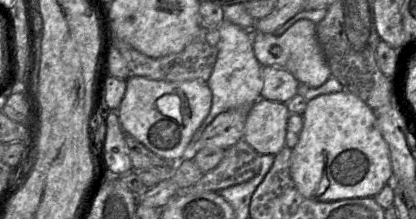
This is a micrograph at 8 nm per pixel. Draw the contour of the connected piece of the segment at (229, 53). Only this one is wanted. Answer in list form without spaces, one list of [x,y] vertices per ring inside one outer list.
[[[223,20],[218,26],[220,39],[218,42],[218,55],[212,73],[207,80],[207,85],[212,92],[212,104],[207,117],[199,128],[194,132],[189,142],[183,159],[193,159],[197,151],[195,143],[200,139],[204,130],[214,118],[228,110],[248,110],[261,98],[263,78],[262,65],[254,55],[252,46],[252,31],[245,30],[229,21]]]

